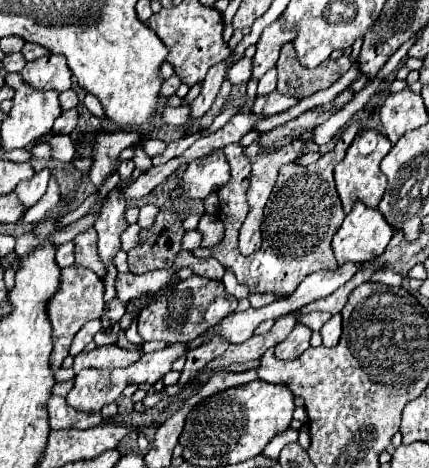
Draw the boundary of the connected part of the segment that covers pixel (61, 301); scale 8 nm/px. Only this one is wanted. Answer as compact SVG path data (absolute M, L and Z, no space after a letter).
M78 264L62 268L60 286L58 286L56 294L50 298L50 302L46 304L48 318L50 318L50 322L54 326L54 334L52 334L52 338L54 338L54 354L50 354L50 366L54 366L54 372L60 370L62 360L68 356L74 334L88 320L100 318L102 316L102 306L104 306L104 284L94 272L90 272L90 270L86 270L86 268L78 266Z

